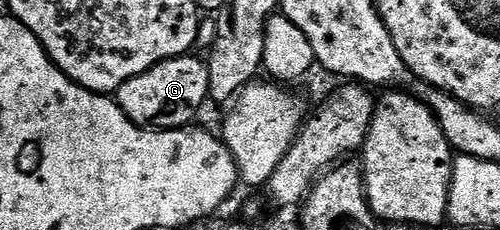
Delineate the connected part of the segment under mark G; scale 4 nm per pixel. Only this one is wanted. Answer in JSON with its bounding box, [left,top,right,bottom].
[115,54,209,130]

